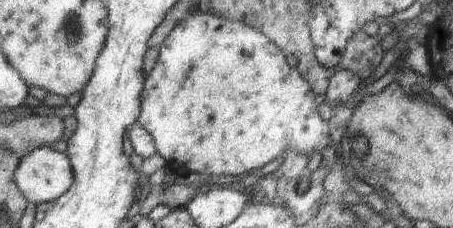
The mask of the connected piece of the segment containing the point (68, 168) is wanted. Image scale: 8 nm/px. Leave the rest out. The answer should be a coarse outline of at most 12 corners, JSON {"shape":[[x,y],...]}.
{"shape":[[43,146],[16,169],[34,204],[56,200],[74,182],[68,154]]}

